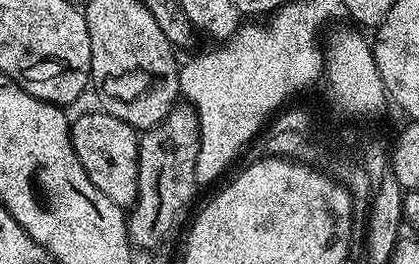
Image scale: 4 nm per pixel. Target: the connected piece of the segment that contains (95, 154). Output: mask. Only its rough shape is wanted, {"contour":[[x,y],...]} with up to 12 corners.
{"contour":[[97,111],[70,142],[92,183],[123,207],[138,198],[139,130]]}

